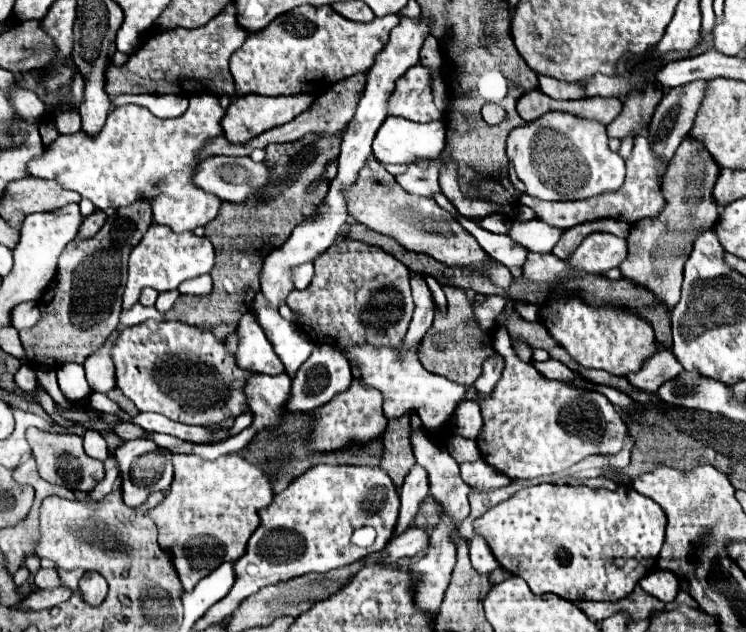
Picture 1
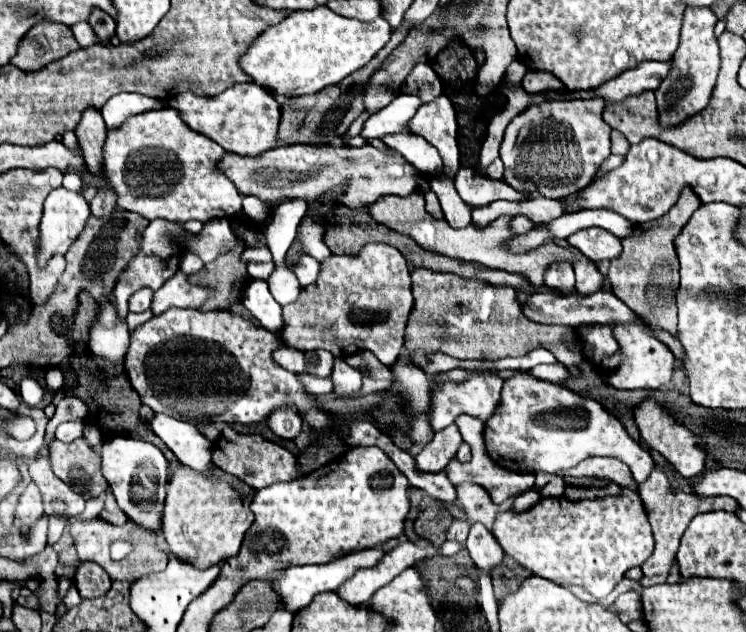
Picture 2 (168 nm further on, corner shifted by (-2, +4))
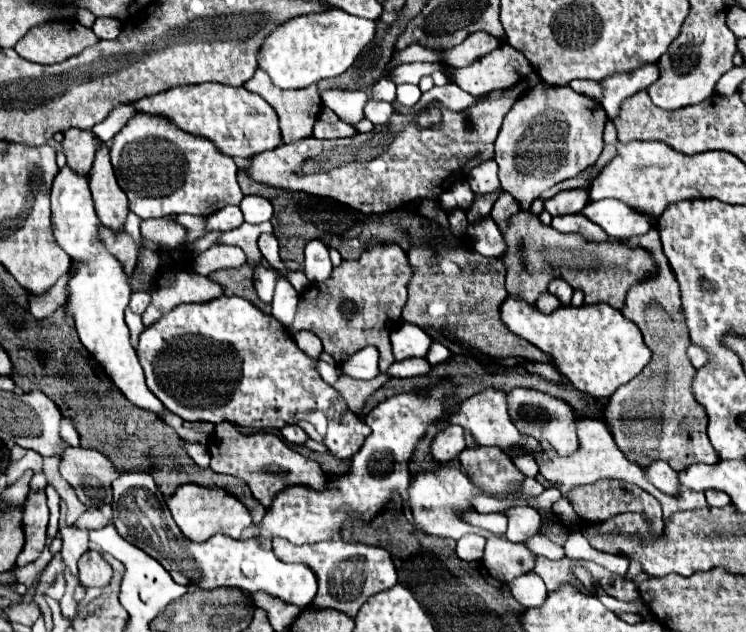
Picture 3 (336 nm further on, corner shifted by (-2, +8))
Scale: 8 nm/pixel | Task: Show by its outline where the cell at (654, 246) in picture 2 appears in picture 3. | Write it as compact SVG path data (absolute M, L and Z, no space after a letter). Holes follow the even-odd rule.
M656 224L650 232L624 240L630 248L644 248L654 256L656 274L646 276L628 290L622 314L632 320L642 336L646 346L652 350L650 364L626 386L620 386L606 406L606 420L612 426L612 434L620 450L638 464L640 468L648 466L652 460L664 460L674 470L684 470L694 462L716 464L720 458L708 440L708 418L704 408L694 400L690 382L696 374L696 368L686 356L686 348L692 344L684 316L680 310L680 290L672 268L660 248L660 234Z

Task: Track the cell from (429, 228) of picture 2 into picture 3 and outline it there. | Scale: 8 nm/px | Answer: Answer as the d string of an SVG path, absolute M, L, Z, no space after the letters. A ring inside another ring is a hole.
M516 212L502 234L506 242L506 252L500 256L508 268L510 290L514 288L516 296L534 304L540 294L548 290L552 278L562 276L572 288L584 290L586 304L610 304L612 308L622 308L626 292L632 284L640 282L644 276L656 272L652 256L642 248L628 248L622 242L588 242L578 234L560 234L554 228L542 226L538 216L532 212Z

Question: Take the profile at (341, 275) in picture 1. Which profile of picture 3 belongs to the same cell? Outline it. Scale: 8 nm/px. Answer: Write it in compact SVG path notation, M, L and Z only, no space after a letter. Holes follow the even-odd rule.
M396 244L372 246L372 248L364 250L358 260L342 260L342 264L332 270L332 276L328 280L314 284L300 294L298 312L296 312L294 322L288 326L288 332L292 336L294 336L294 332L300 332L300 330L308 330L308 332L316 334L322 340L324 350L330 356L334 356L334 360L338 364L342 364L356 350L362 350L364 346L372 344L380 352L380 372L386 372L388 366L394 362L392 346L390 346L390 330L392 330L390 320L400 320L400 316L402 316L402 308L408 298L410 276L412 276L410 264L408 264L406 252L400 246L396 246Z

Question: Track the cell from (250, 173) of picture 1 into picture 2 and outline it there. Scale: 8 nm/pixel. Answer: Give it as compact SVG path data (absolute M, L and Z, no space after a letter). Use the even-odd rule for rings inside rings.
M292 144L278 146L272 152L264 152L264 156L258 158L226 154L220 162L220 168L234 182L240 194L256 196L270 204L276 204L278 200L306 200L308 204L314 204L322 200L326 192L344 186L344 192L336 198L336 202L352 210L370 206L378 198L388 194L408 196L414 190L422 190L418 180L424 178L424 174L420 174L410 162L406 162L406 158L400 152L384 152L368 144L362 148Z

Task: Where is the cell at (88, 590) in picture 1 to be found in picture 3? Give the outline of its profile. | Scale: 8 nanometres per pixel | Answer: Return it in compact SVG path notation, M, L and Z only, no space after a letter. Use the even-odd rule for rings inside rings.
M88 550L80 560L78 560L78 578L84 588L102 588L108 586L112 578L112 568L110 564L102 558L100 552Z

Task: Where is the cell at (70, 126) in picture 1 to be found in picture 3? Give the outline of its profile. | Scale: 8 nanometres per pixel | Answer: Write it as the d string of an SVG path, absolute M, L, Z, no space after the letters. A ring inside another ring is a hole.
M70 128L64 132L62 150L66 154L68 166L74 172L80 172L82 176L88 176L90 166L94 162L94 152L98 150L98 138L90 130Z

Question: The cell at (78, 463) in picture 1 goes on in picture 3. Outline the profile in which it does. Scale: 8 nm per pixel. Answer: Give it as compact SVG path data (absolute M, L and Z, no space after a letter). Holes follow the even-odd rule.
M68 446L60 456L60 474L88 508L100 508L112 502L110 484L116 480L118 472L98 450Z

